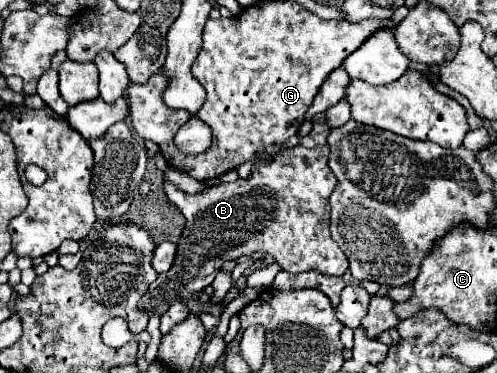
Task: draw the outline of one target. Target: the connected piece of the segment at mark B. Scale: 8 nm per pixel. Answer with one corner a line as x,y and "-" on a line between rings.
319,113
313,117
313,129
309,135
301,139
301,145
283,149
279,155
257,163
255,169
247,179
239,179
235,183
221,183
211,189
205,189
203,193
183,193
181,189
175,189
171,183
163,183
165,193
173,205
181,209
181,213
187,219
185,231
181,235
177,257
173,267
167,273
161,273
147,289
147,293
141,297
139,307
149,313
165,313
171,303
177,299
187,299
193,293
203,291
207,285
213,283
217,271
221,265
229,259
237,259
241,255
251,255
257,251
265,251
281,265
287,273
303,273
309,269
317,269
325,275
343,275
349,267
349,261
345,253
335,245
329,233
329,195
333,193
337,179
327,167
329,147
327,147
327,135
329,125
325,113

